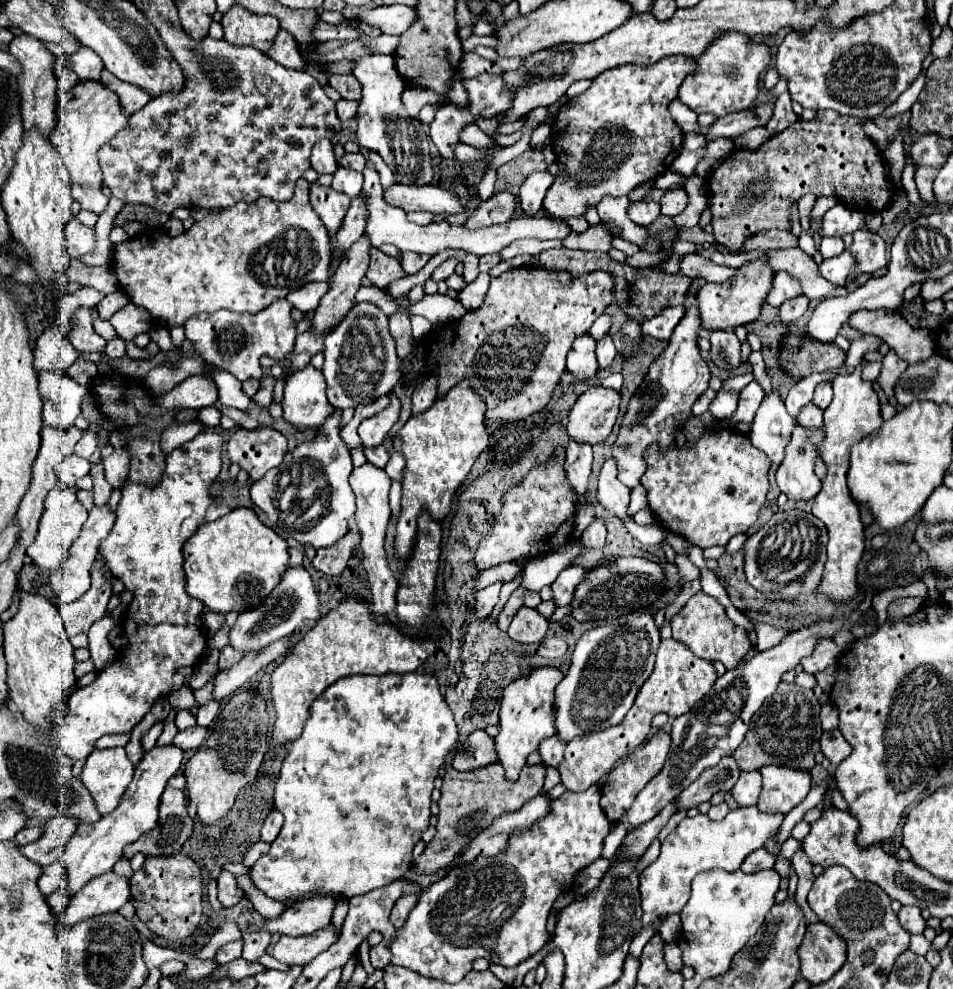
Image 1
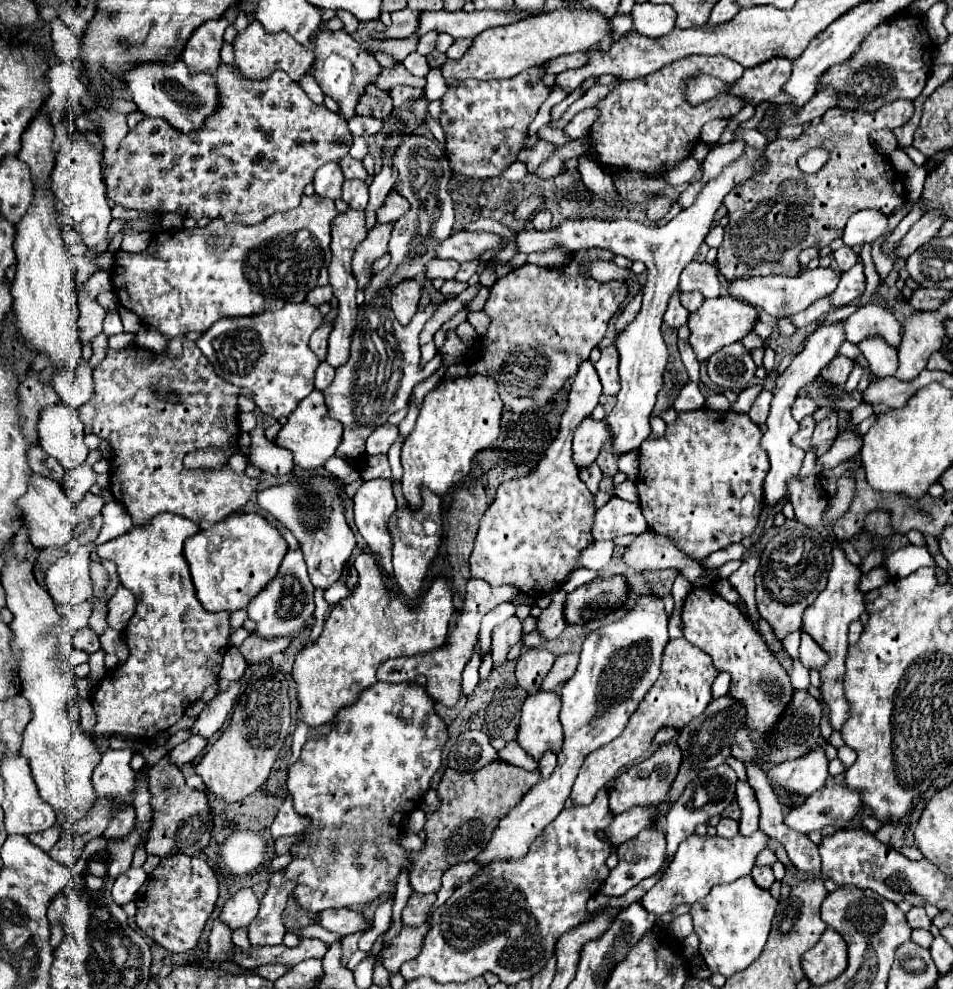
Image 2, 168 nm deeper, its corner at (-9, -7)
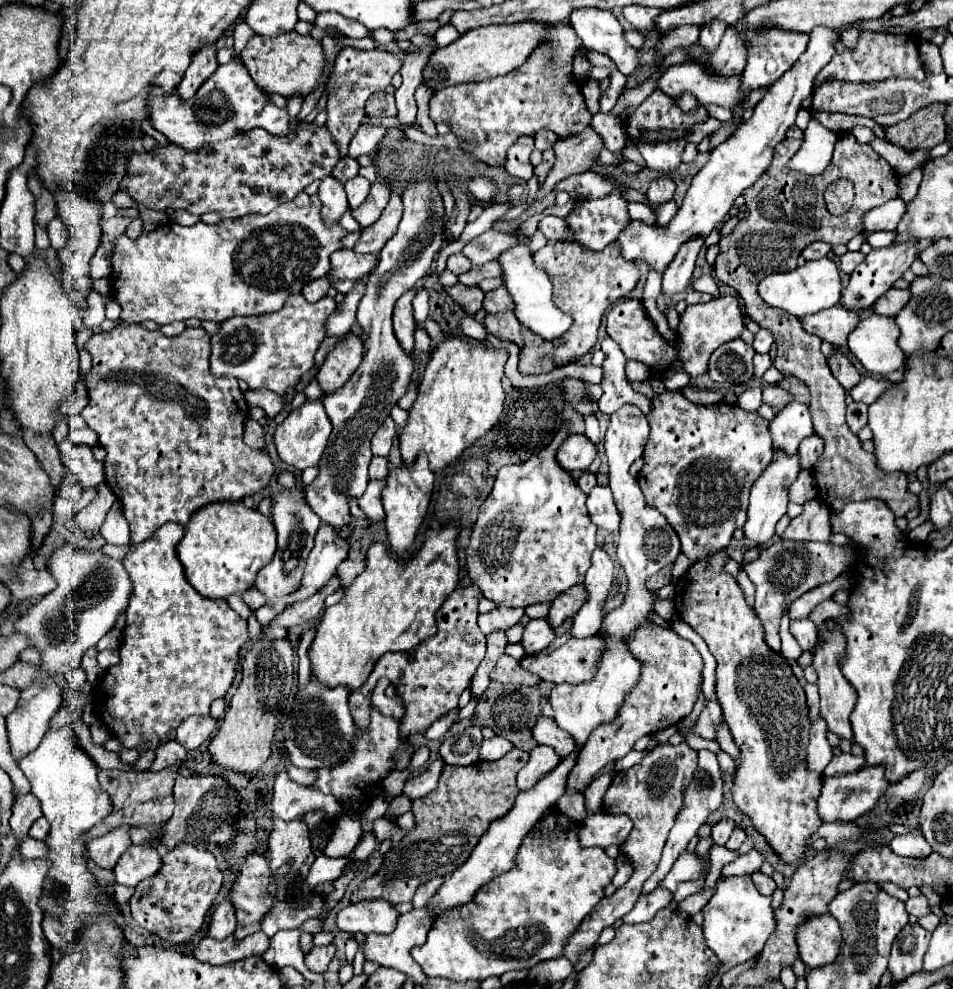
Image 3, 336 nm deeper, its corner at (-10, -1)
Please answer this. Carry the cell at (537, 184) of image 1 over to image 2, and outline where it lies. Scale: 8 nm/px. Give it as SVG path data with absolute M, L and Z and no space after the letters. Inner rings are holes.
M541 209L541 211L535 213L535 217L531 219L531 223L533 223L533 227L537 231L547 231L551 227L551 213L547 209Z

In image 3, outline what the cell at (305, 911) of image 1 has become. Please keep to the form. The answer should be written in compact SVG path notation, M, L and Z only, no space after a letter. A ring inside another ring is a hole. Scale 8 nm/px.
M366 899L340 909L336 923L346 933L388 933L396 927L398 915L396 905L386 899Z

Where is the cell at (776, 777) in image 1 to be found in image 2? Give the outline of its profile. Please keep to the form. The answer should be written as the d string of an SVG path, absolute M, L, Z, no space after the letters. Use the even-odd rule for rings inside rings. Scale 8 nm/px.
M815 749L807 753L807 757L799 757L797 761L787 761L783 765L775 765L767 771L767 779L779 797L783 807L793 807L793 795L809 797L817 789L825 785L829 775L827 757L823 749Z

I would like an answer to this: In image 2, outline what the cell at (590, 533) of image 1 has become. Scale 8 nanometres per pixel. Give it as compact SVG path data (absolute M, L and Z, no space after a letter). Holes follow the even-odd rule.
M619 497L609 499L609 503L595 513L593 523L593 539L615 539L627 533L645 533L649 529L647 521L643 521L643 513L639 503L629 503Z

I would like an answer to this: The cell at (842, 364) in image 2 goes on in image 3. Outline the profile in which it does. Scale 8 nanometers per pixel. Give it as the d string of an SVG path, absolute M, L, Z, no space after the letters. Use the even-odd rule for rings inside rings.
M840 353L832 355L832 357L828 359L828 367L830 367L832 375L838 379L838 383L840 383L846 391L860 383L860 373L858 373L858 369L850 363L850 359L848 359L846 355L840 355Z

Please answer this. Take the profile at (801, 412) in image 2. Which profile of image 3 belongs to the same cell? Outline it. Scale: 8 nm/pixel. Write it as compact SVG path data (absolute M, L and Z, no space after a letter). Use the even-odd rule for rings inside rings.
M766 385L766 387L762 389L762 401L764 401L766 405L770 405L770 407L782 409L782 407L786 407L786 405L792 401L792 397L790 397L790 393L784 391L782 387Z

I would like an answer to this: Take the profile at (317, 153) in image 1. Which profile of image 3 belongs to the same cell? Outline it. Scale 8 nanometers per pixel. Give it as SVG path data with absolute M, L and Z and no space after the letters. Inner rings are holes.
M332 175L324 177L320 181L318 197L322 201L322 219L328 227L340 223L342 215L348 211L348 201L344 195L344 187L332 179Z

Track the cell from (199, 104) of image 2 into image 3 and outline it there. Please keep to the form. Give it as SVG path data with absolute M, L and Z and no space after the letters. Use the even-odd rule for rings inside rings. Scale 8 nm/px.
M240 59L218 65L208 83L204 83L204 87L200 87L200 91L196 91L196 95L188 103L180 103L180 99L176 99L176 93L164 95L160 87L152 87L152 99L148 107L154 129L164 133L174 145L186 151L198 151L210 141L224 141L256 127L266 129L274 137L284 137L288 135L290 123L288 111L276 107L270 97L256 87Z

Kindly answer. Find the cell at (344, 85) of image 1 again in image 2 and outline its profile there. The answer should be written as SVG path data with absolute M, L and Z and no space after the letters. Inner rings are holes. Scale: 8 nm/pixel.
M367 85L365 93L359 97L355 111L357 111L357 115L369 115L371 113L377 119L385 119L393 111L393 101L391 101L387 91L379 89L375 85Z

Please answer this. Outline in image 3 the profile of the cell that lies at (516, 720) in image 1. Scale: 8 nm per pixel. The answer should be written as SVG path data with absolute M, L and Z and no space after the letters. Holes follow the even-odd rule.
M540 717L534 727L534 739L538 745L552 747L560 757L568 757L568 755L580 751L578 743L572 739L572 735L568 735L568 731L556 727L554 719Z

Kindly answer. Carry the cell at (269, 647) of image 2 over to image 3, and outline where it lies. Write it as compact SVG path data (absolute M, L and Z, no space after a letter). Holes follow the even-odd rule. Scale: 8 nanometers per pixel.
M334 575L326 585L324 589L320 589L318 593L314 593L310 599L306 601L300 601L300 603L294 603L292 607L288 607L288 611L284 611L280 615L280 619L276 619L276 623L272 625L282 625L282 627L292 627L292 625L300 625L300 623L308 623L312 621L320 609L324 609L324 599L330 595L330 593L336 593L338 589L342 587L338 575Z

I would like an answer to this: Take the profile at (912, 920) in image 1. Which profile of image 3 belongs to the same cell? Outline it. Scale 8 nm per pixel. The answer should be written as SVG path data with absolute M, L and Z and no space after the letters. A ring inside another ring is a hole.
M918 895L918 897L910 897L906 901L906 911L908 915L914 915L914 917L924 917L930 913L930 905L926 901L924 895Z

